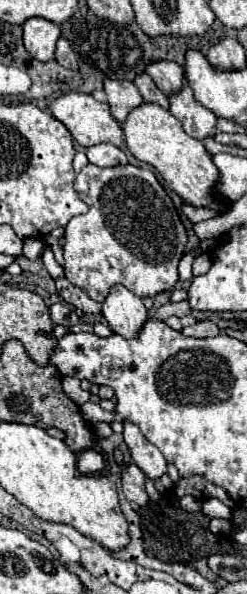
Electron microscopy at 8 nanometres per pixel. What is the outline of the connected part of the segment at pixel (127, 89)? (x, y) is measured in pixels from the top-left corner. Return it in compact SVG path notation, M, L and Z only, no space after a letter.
M107 78L103 88L105 88L105 94L107 94L107 104L111 108L111 114L119 122L125 122L129 110L143 102L139 90L133 86L131 80L111 80L111 78Z

